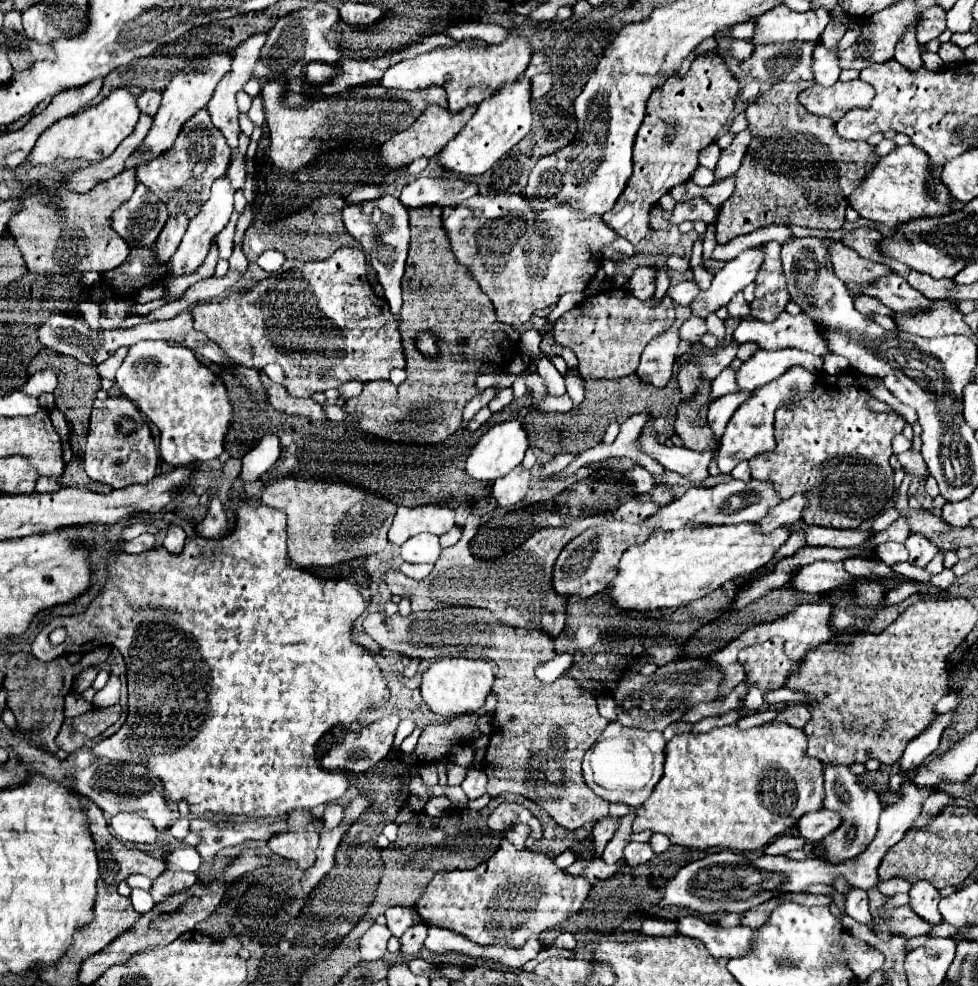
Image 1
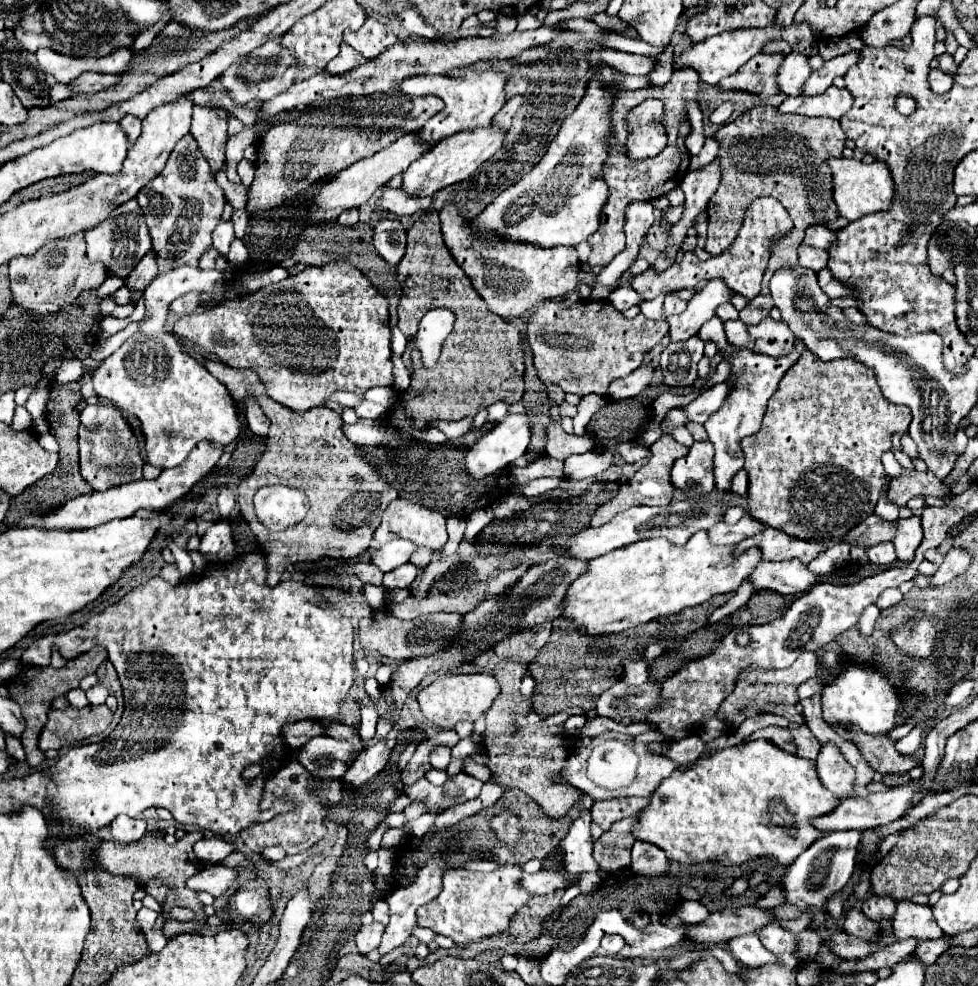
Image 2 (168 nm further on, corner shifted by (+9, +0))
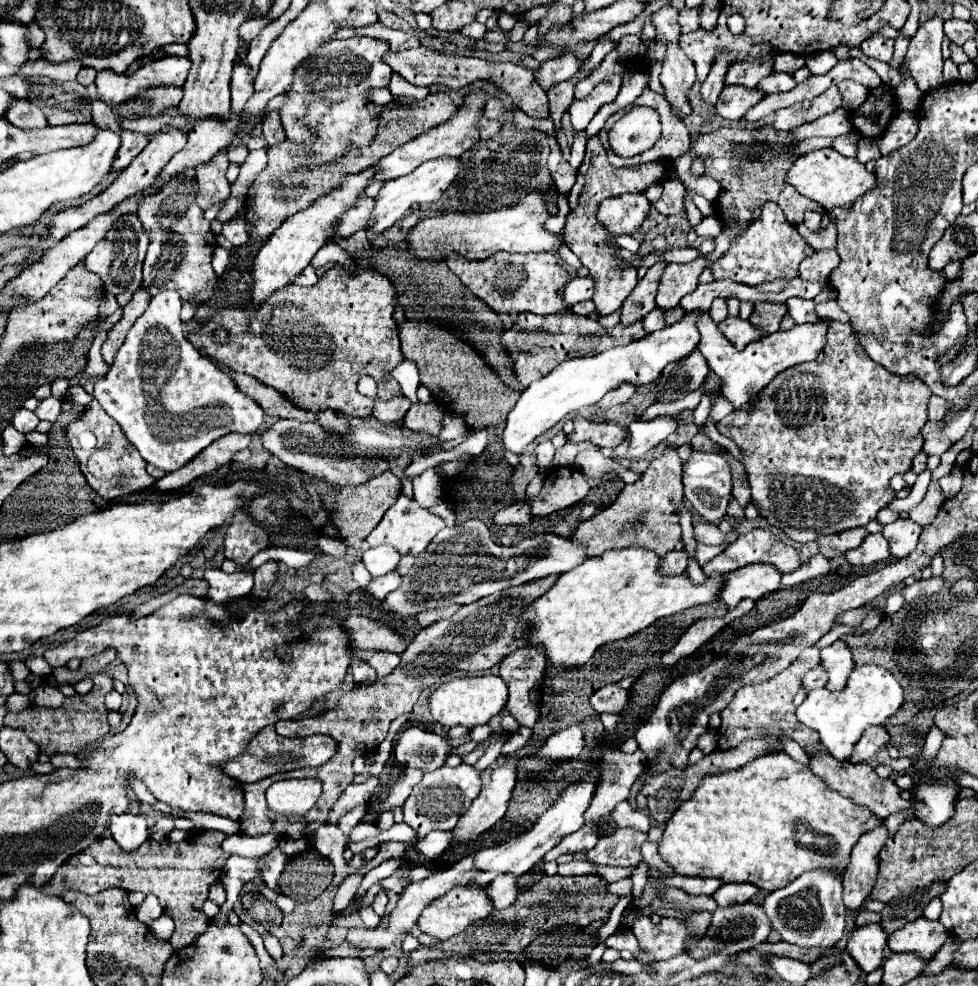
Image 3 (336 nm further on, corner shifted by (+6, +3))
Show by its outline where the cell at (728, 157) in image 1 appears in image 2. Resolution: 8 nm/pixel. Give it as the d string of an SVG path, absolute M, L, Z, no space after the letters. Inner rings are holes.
M713 159L709 165L705 165L699 171L693 171L693 169L687 171L685 179L681 181L681 189L685 193L685 213L679 219L679 223L675 223L669 231L671 241L667 245L667 251L653 263L653 267L657 271L665 271L675 261L675 253L677 253L679 245L683 243L683 239L687 235L687 229L693 225L695 215L699 211L705 211L709 199L717 191L719 173L721 173L721 167L717 167L717 159Z

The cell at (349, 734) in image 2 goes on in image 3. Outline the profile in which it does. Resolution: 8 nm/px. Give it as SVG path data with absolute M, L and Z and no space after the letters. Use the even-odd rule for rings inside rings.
M548 576L544 580L528 582L516 588L508 588L502 592L494 592L492 596L486 596L484 600L476 600L468 606L462 606L458 612L454 612L450 618L440 620L428 628L424 628L402 652L400 664L384 678L378 678L372 686L356 686L354 690L346 692L338 704L318 716L312 718L302 718L302 720L280 720L276 722L276 732L280 736L288 738L300 738L300 736L312 736L312 734L326 734L332 736L338 744L336 756L328 760L324 766L318 768L300 768L294 772L282 772L274 774L270 778L258 780L256 784L244 784L244 816L268 816L274 820L282 822L272 822L272 820L240 820L240 828L248 836L258 836L266 834L270 830L276 830L280 836L290 836L290 838L302 838L314 834L318 828L327 823L330 808L334 802L340 798L344 788L352 782L354 772L352 772L352 760L356 756L366 756L372 754L378 744L386 738L390 722L406 712L412 712L412 706L416 704L418 696L434 686L446 672L450 670L468 670L468 672L486 672L500 664L506 656L510 656L510 648L520 648L520 642L512 638L512 632L516 632L516 622L518 616L526 606L530 606L538 596L548 592L552 584L556 582L558 576ZM308 776L318 776L324 782L324 792L318 798L315 806L309 814L303 818L302 822L288 822L290 816L284 814L274 814L266 810L266 790L274 780L282 778L308 778Z

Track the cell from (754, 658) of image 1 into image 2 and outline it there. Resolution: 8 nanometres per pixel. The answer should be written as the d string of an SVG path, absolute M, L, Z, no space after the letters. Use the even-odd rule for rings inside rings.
M803 653L797 657L797 661L791 667L785 669L773 669L773 671L765 671L765 669L743 669L733 693L721 703L717 717L725 723L727 731L737 731L739 725L757 713L775 713L775 715L783 715L785 719L789 719L791 723L801 725L803 723L803 715L797 713L797 709L793 709L793 705L799 701L797 699L797 687L815 677L817 673L817 653Z

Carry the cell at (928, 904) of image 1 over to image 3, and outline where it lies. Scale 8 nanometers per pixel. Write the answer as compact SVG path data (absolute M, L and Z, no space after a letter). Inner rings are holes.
M918 918L912 924L906 924L902 930L894 932L888 938L888 948L892 952L912 952L920 956L924 962L928 962L946 940L948 930L940 922Z

